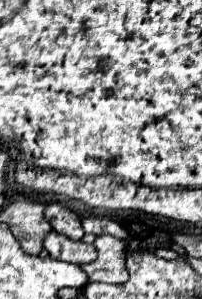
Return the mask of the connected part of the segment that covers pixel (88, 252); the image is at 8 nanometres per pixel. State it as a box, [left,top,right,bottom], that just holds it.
[44,230,96,266]

